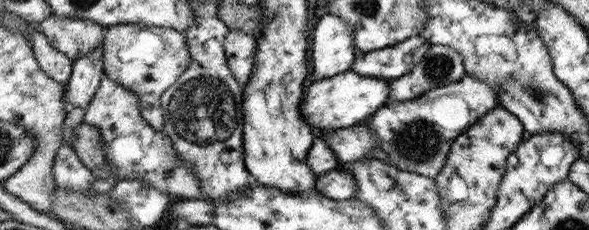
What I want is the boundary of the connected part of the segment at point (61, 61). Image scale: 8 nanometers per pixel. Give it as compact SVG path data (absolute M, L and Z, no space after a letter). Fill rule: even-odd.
M30 24L29 33L30 43L34 45L34 52L37 53L38 65L65 88L72 76L73 61L64 53L54 50L36 24Z

